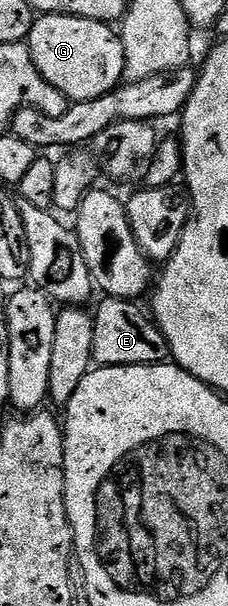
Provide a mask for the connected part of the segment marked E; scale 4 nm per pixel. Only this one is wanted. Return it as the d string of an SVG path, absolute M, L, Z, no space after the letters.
M101 298L100 308L94 311L94 353L93 360L102 367L133 367L134 365L150 365L162 363L169 358L168 342L160 326L147 310L139 306L139 302L130 299Z

